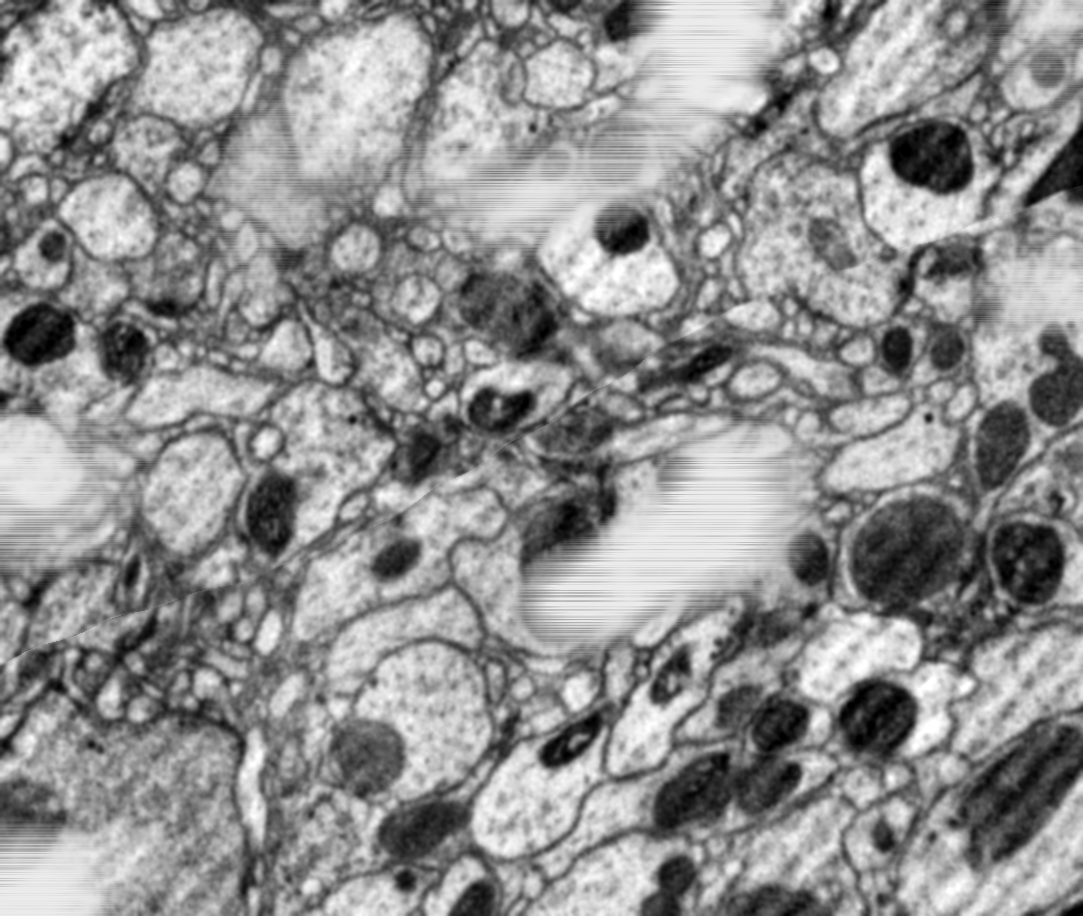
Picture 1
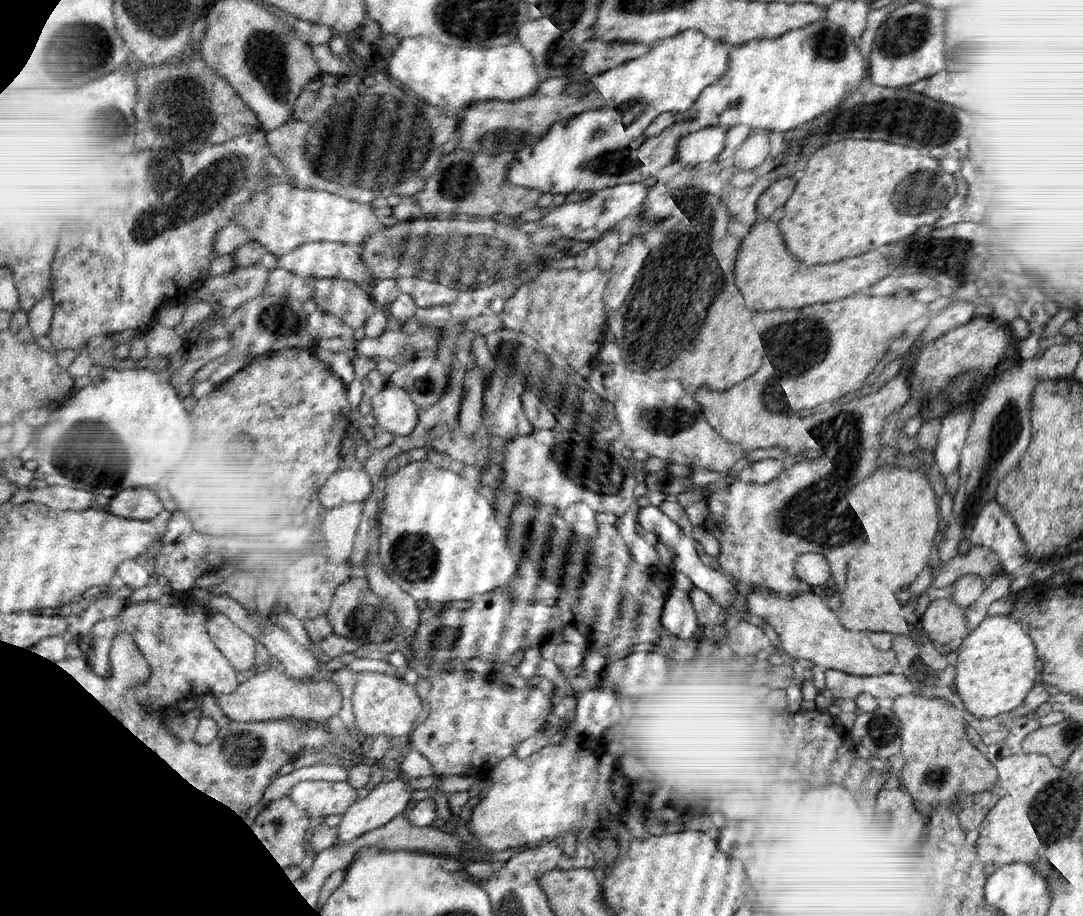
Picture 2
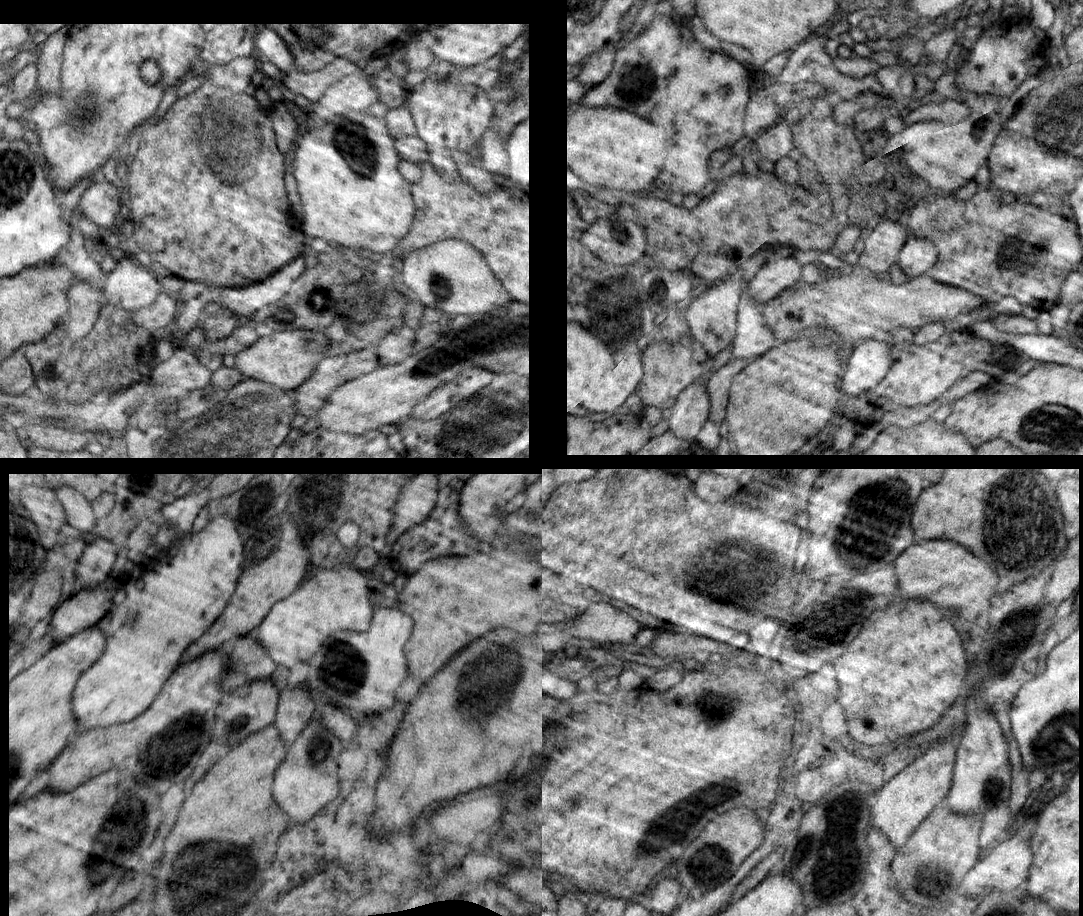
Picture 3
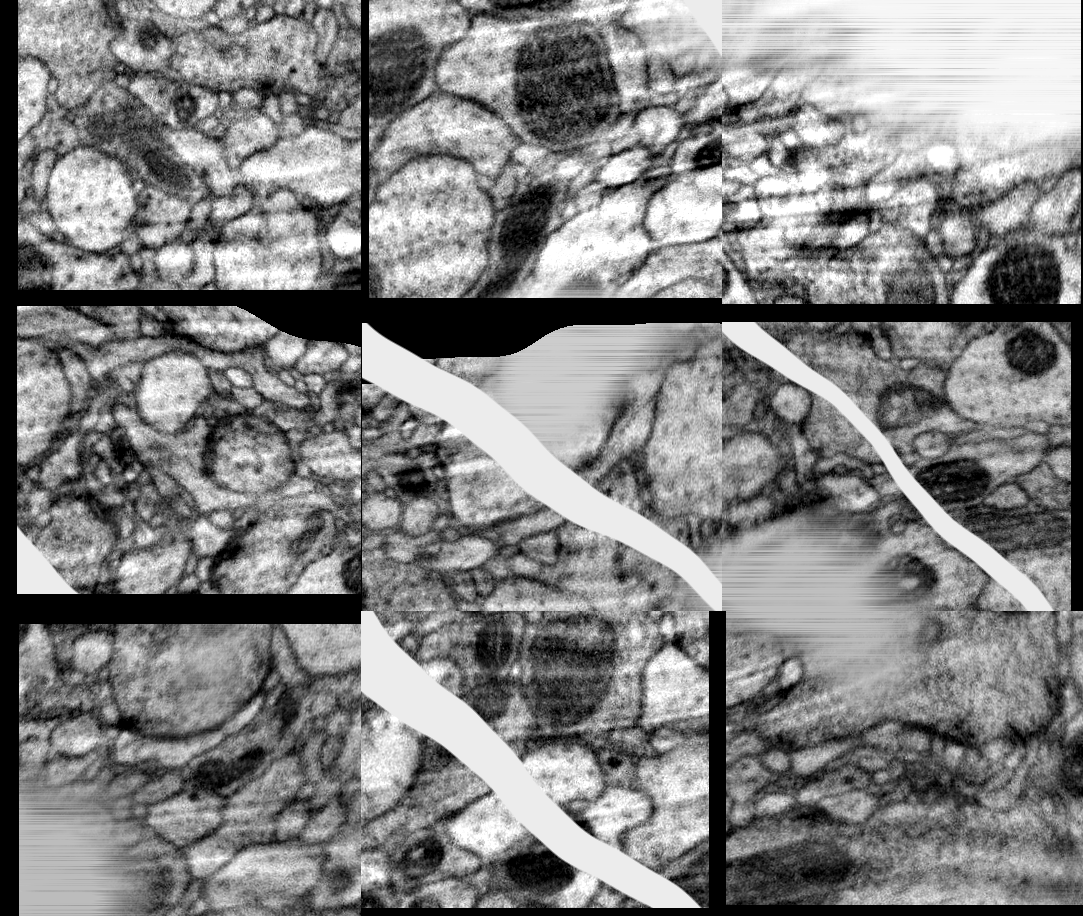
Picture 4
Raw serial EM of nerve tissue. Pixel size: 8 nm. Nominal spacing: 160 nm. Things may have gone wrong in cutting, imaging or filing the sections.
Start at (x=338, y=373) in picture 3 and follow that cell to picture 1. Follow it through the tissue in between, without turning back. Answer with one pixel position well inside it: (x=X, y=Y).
(x=864, y=417)

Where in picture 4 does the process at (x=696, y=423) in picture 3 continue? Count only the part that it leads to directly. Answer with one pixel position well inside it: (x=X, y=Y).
(x=176, y=261)

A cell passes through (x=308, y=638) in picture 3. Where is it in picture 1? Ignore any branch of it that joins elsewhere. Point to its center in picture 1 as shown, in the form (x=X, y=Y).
(x=853, y=648)

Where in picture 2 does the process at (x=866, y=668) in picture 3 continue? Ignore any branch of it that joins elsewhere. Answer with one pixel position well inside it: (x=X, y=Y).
(x=860, y=195)

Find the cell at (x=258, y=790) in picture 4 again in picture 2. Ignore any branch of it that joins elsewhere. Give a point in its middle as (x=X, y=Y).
(x=279, y=280)

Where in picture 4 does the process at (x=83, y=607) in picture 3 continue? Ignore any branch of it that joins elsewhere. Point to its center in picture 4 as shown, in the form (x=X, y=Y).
(x=629, y=164)

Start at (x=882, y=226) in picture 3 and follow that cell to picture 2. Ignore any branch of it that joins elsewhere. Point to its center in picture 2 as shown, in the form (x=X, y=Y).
(x=747, y=637)

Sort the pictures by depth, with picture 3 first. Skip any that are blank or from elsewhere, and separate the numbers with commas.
3, 4, 2, 1

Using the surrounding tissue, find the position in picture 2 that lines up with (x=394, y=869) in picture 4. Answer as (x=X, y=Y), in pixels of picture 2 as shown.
(x=560, y=18)

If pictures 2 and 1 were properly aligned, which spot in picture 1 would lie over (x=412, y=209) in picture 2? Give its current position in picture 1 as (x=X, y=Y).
(x=842, y=505)

